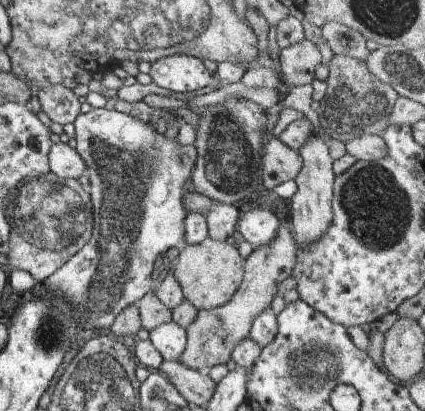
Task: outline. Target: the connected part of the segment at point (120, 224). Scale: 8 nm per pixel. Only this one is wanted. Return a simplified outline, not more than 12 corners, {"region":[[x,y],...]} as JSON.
{"region":[[80,113],[92,236],[41,282],[108,333],[184,240],[198,152]]}

